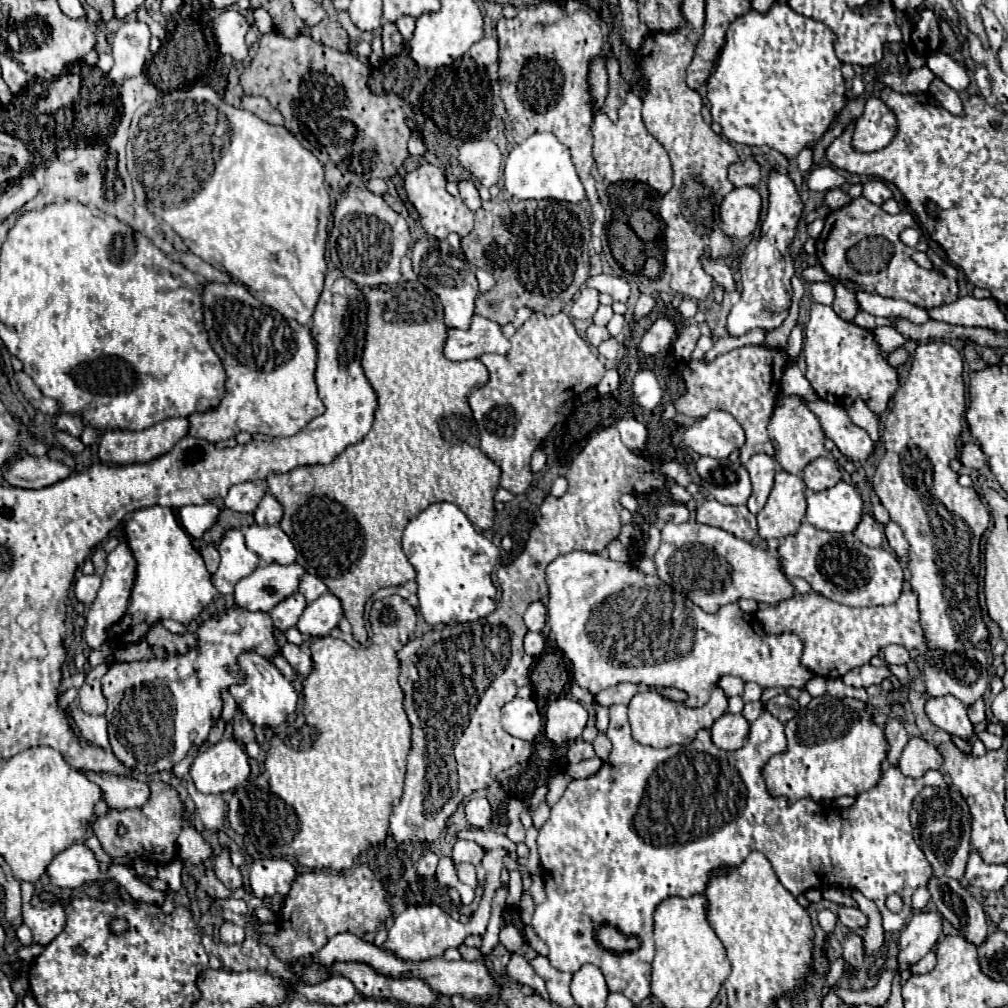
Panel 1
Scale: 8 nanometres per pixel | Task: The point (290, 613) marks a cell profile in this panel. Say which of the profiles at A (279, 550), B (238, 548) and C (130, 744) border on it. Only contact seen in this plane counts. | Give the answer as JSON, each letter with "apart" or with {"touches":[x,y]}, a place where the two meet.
{"A":"apart","B":"apart","C":{"touches":[271,620]}}

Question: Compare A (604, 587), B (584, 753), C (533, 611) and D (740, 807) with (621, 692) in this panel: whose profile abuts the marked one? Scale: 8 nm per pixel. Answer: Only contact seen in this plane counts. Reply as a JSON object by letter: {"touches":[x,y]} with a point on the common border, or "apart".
{"A":{"touches":[617,684]},"B":"apart","C":"apart","D":{"touches":[618,703]}}

